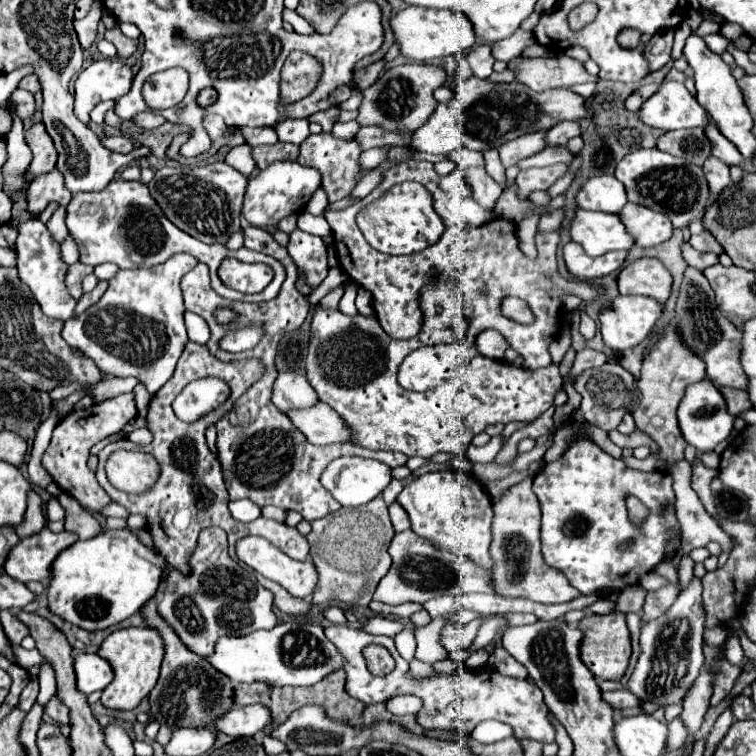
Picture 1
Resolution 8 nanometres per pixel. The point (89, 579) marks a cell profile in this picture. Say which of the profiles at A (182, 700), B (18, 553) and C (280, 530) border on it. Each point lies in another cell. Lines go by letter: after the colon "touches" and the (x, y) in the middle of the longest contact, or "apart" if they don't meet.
A: touches (146, 603)
B: touches (56, 558)
C: touches (164, 556)

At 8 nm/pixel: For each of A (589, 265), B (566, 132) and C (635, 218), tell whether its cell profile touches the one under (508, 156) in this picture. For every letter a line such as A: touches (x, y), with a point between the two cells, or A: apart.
A: apart
B: touches (545, 138)
C: apart

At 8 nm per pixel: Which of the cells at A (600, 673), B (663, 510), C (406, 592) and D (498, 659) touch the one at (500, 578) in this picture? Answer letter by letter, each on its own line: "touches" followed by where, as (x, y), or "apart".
A: apart
B: touches (540, 542)
C: touches (490, 581)
D: apart

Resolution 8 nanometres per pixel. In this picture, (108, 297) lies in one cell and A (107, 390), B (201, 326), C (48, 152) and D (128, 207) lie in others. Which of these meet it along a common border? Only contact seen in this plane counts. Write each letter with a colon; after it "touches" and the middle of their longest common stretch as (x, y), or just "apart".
A: touches (123, 377)
B: touches (185, 325)
C: apart
D: touches (163, 262)

